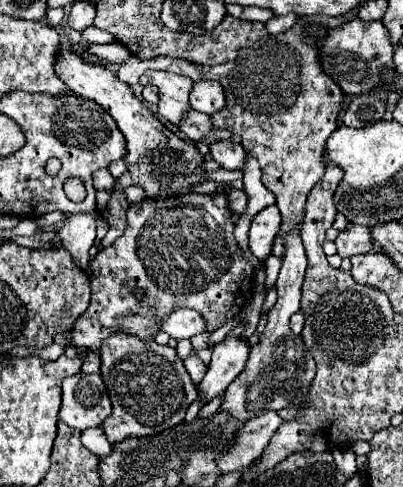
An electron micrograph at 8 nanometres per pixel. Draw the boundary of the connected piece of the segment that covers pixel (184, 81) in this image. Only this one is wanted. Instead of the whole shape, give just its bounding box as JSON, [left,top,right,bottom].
[141,71,193,123]

